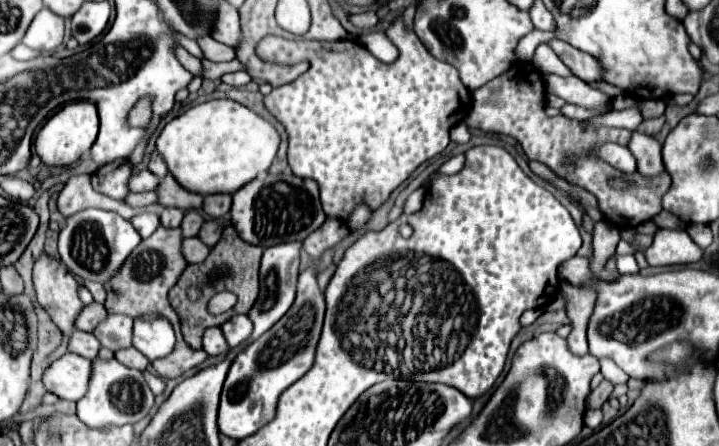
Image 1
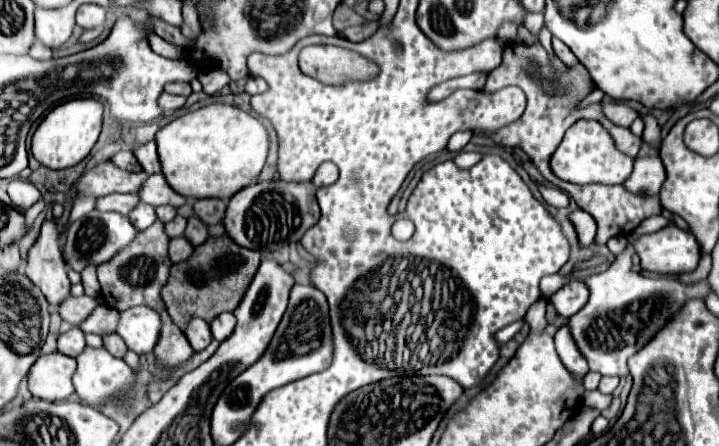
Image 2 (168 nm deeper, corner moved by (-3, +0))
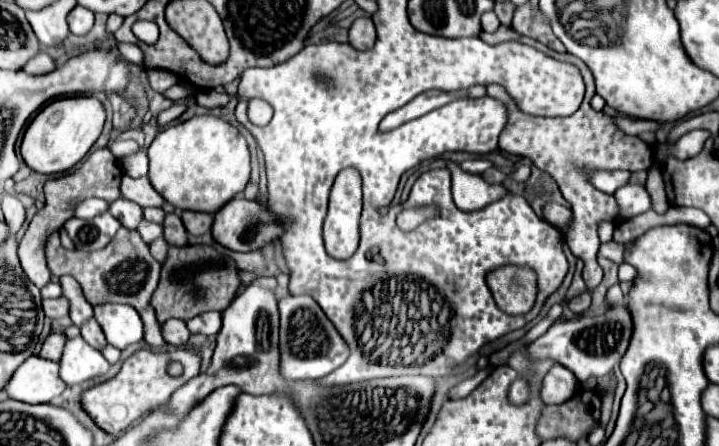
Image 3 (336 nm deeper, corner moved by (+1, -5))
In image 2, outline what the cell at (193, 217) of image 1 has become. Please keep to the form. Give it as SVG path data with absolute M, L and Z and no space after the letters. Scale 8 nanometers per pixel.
M176 216L174 220L170 220L170 222L164 224L164 232L166 232L170 238L174 238L174 236L182 236L182 234L184 234L184 226L186 226L186 218Z

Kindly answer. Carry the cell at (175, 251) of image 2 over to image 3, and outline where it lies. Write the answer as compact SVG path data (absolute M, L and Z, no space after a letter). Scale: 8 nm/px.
M156 239L156 241L150 245L150 253L154 255L154 259L156 259L158 263L162 263L162 261L166 259L166 255L168 255L168 243L166 243L164 239Z

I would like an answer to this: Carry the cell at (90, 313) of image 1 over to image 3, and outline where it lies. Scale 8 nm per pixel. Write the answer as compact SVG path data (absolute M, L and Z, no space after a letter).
M64 297L44 299L44 301L42 301L42 309L44 309L46 317L50 317L50 319L62 319L62 317L68 317L70 303L68 303L68 299L64 299Z

